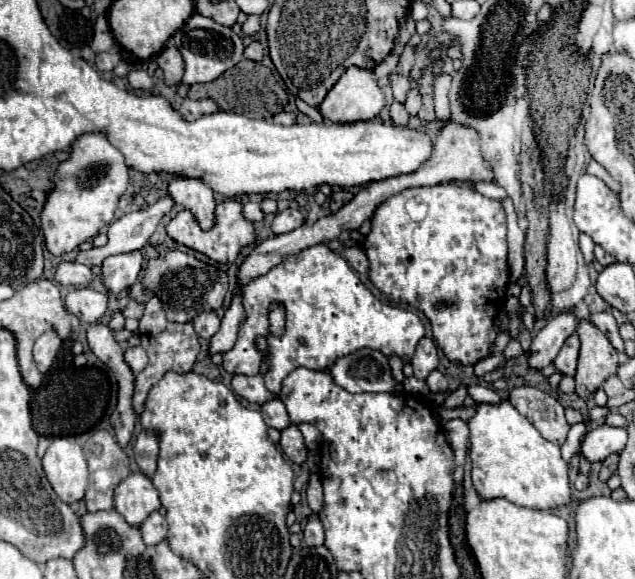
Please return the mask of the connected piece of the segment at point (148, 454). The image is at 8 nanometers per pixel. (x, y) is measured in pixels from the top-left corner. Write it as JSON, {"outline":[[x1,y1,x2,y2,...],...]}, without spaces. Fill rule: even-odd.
{"outline":[[141,432,135,440,133,446,135,452,135,462,141,468,141,472,151,478,157,470,157,454,159,454,159,444,157,444,157,436,153,432]]}

